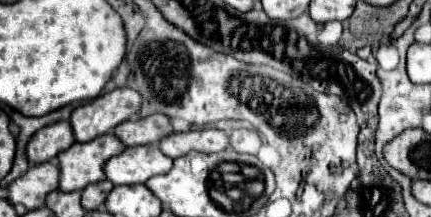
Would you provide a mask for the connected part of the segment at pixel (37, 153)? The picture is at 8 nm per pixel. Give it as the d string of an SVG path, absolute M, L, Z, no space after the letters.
M57 121L33 135L33 139L27 145L27 157L33 165L45 163L57 157L73 143L75 143L75 135L73 129L69 127L69 121Z

